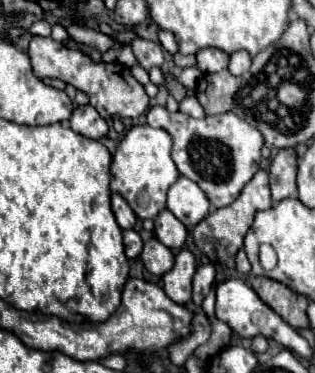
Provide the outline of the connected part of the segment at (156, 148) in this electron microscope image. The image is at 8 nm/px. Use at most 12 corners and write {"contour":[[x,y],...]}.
{"contour":[[165,129],[117,145],[111,191],[141,219],[165,209],[179,171]]}

